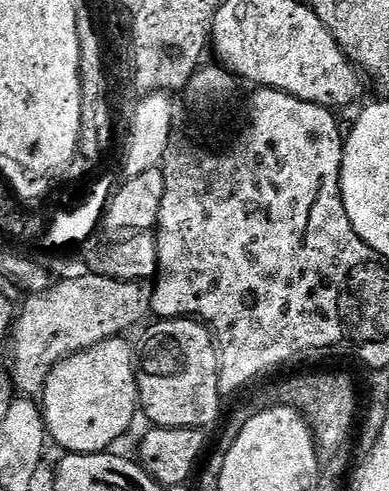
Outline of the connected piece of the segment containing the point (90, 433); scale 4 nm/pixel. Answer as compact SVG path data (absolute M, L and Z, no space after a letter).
M115 337L97 343L86 351L68 359L60 360L52 369L46 382L46 388L40 396L42 420L46 423L49 438L54 439L66 453L76 455L97 455L105 452L134 423L134 414L140 411L138 401L138 373L136 370L136 351L125 343L125 338Z

